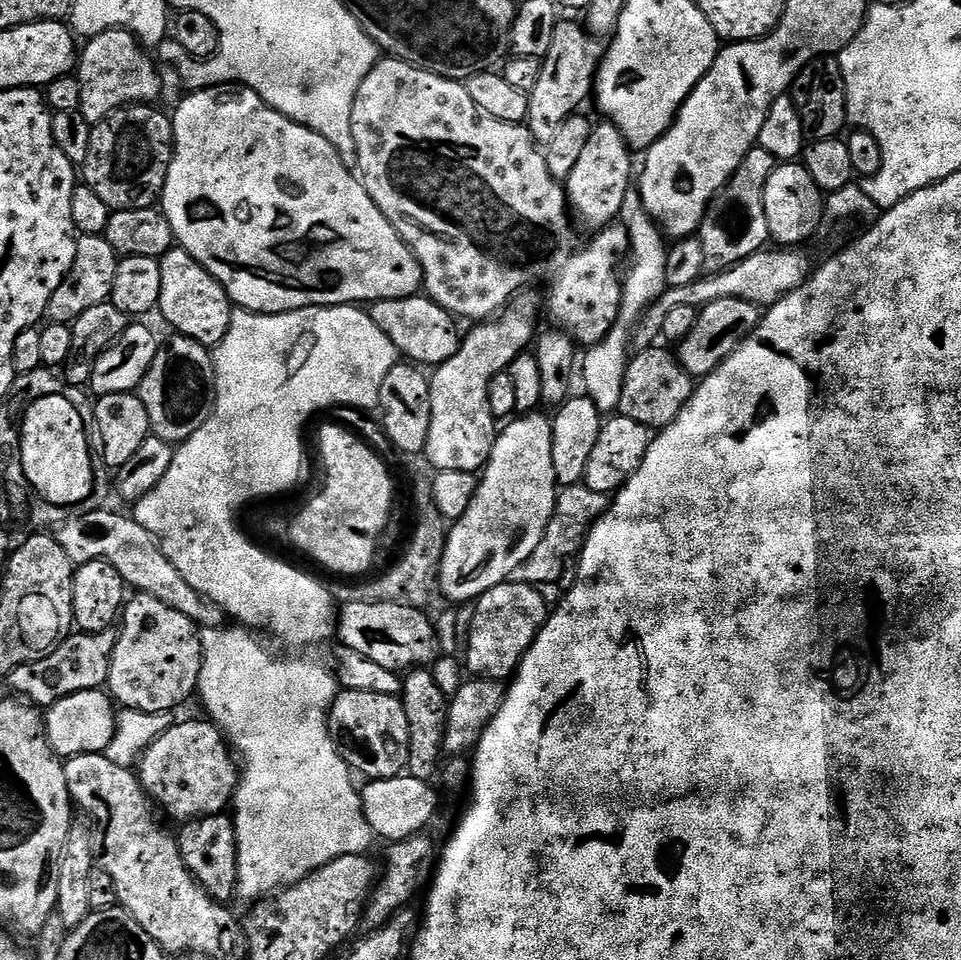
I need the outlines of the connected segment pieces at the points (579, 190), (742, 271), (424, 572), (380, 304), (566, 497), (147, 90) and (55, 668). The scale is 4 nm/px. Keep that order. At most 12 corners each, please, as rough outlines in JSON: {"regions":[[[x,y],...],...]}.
{"regions":[[[600,122],[566,182],[575,219],[619,217],[634,188],[632,156]],[[804,250],[768,251],[668,287],[645,309],[631,347],[661,339],[664,313],[718,298],[771,306],[814,271]],[[416,484],[408,549],[369,584],[331,585],[337,605],[423,609],[437,591],[449,521]],[[427,294],[371,301],[374,326],[417,366],[454,358],[462,332]],[[560,488],[550,526],[519,579],[558,583],[609,494]],[[134,33],[91,37],[74,75],[94,125],[152,104],[162,76]],[[117,635],[68,636],[8,675],[41,710],[103,689]]]}

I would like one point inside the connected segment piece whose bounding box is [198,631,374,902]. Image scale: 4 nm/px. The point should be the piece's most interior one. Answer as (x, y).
(296, 809)

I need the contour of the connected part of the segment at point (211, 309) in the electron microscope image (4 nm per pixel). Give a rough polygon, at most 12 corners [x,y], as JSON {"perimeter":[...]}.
{"perimeter":[[184,248],[159,259],[158,316],[215,349],[234,305]]}

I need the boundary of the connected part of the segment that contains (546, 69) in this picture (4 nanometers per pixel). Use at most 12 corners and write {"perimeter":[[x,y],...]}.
{"perimeter":[[561,22],[528,93],[543,146],[594,92],[605,45]]}

